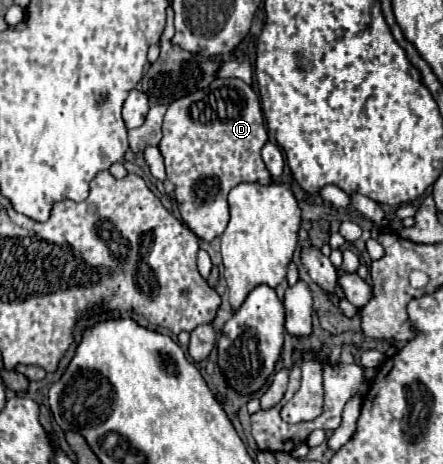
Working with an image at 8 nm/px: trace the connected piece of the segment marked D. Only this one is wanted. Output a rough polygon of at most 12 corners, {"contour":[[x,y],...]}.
{"contour":[[217,78],[169,104],[159,142],[187,226],[211,242],[227,194],[271,184],[259,96]]}

